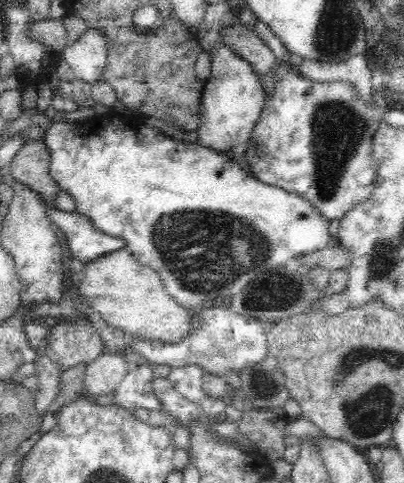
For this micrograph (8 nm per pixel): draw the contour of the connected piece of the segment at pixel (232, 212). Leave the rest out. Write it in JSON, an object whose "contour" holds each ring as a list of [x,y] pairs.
{"contour":[[[108,114],[108,116],[96,116],[88,122],[64,122],[64,120],[60,120],[60,122],[52,124],[50,128],[46,128],[46,136],[44,136],[42,142],[52,152],[50,176],[58,184],[60,192],[68,192],[74,198],[76,212],[88,216],[92,220],[92,224],[102,234],[108,234],[112,238],[122,238],[124,244],[126,244],[126,250],[130,250],[136,256],[138,262],[142,262],[144,266],[150,266],[152,270],[156,270],[162,278],[166,294],[178,306],[186,308],[188,312],[200,312],[202,306],[216,304],[226,296],[232,298],[236,294],[242,294],[254,282],[254,278],[258,278],[260,272],[280,268],[292,258],[324,250],[324,248],[328,248],[328,242],[332,238],[330,236],[330,222],[324,216],[320,216],[318,210],[310,202],[300,198],[298,194],[288,194],[286,190],[280,190],[278,186],[268,186],[268,184],[252,178],[242,166],[238,166],[232,158],[228,158],[228,154],[222,156],[220,152],[212,152],[212,150],[208,150],[204,146],[198,146],[198,144],[192,144],[192,142],[172,140],[170,136],[164,136],[158,128],[132,126],[132,124],[128,124],[128,120],[124,116]]]}

